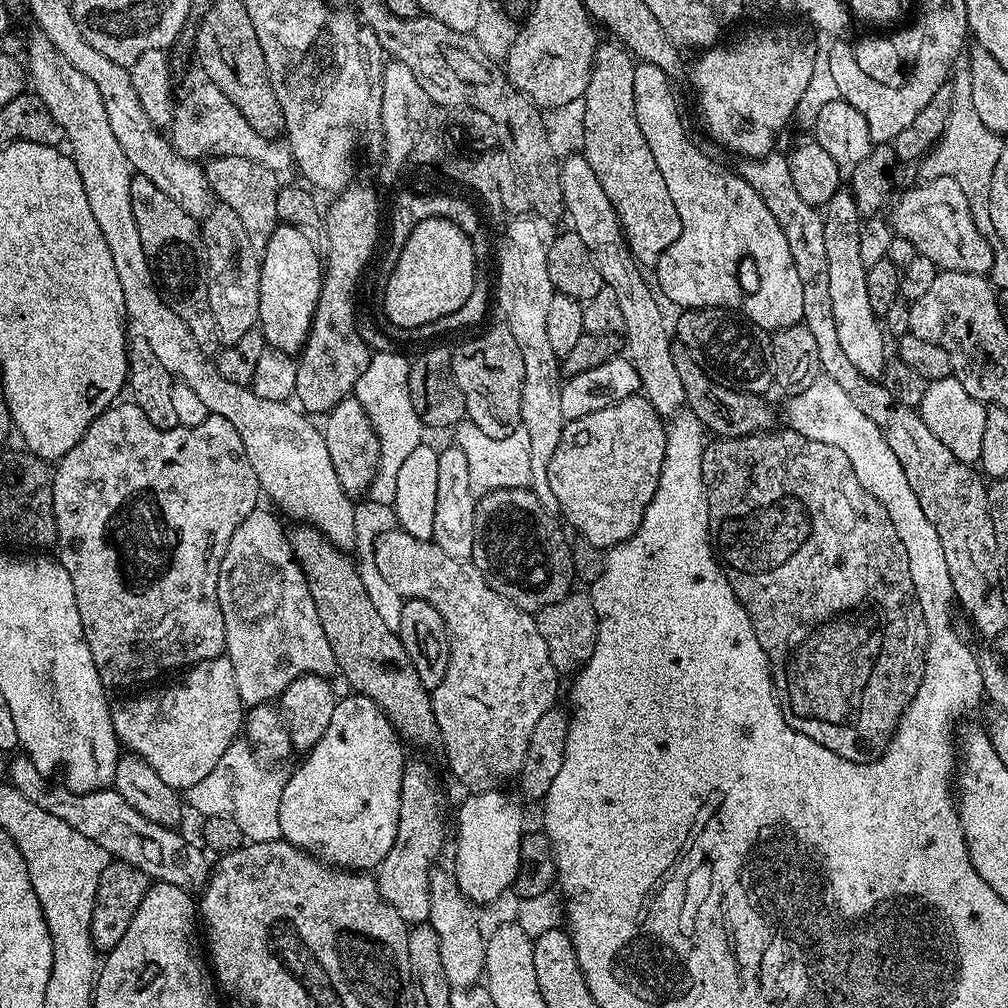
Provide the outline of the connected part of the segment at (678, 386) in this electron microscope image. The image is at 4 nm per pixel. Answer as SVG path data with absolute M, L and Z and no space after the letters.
M583 155L563 157L560 182L564 216L572 223L569 224L571 231L576 232L578 238L582 238L586 250L590 250L590 258L594 258L594 266L598 266L598 274L602 274L604 286L614 290L618 307L622 310L625 323L622 331L622 348L634 370L638 370L640 392L661 417L671 418L685 407L684 391L672 357L674 340L670 332L668 337L668 332L664 329L664 316L660 313L661 301L653 285L649 281L649 285L644 281L645 273L632 257L632 251L628 248L628 241L624 238L614 206L610 198L606 198L606 190L602 190L598 174L590 170L588 161Z

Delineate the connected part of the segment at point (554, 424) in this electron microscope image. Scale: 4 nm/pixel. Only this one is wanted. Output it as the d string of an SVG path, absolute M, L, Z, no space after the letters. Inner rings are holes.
M512 218L504 228L504 237L500 240L500 253L496 256L496 284L494 280L494 304L500 307L504 315L503 327L514 334L514 342L518 342L518 354L522 354L522 406L520 407L520 423L530 437L530 487L532 493L540 499L545 509L556 508L554 490L550 490L548 467L550 458L554 458L554 450L558 450L558 438L566 423L560 410L560 386L562 373L560 370L561 357L550 346L550 338L546 335L546 313L549 311L554 289L550 282L548 269L548 250L546 240L540 237L541 225L532 218Z

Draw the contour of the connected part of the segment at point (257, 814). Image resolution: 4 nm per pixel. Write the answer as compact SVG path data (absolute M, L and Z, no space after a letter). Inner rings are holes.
M237 738L218 758L224 764L224 808L223 816L234 818L238 830L242 830L245 841L270 842L281 839L278 826L278 802L282 798L285 777L275 772L275 767L266 767L265 761L254 751L247 739Z

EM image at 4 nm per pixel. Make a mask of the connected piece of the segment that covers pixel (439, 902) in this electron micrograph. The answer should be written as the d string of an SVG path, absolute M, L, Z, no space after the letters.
M439 870L430 872L430 914L427 923L438 936L442 952L442 966L446 969L448 984L453 990L475 988L484 975L484 949L486 932L476 921L477 909L465 898L456 885L455 875Z

